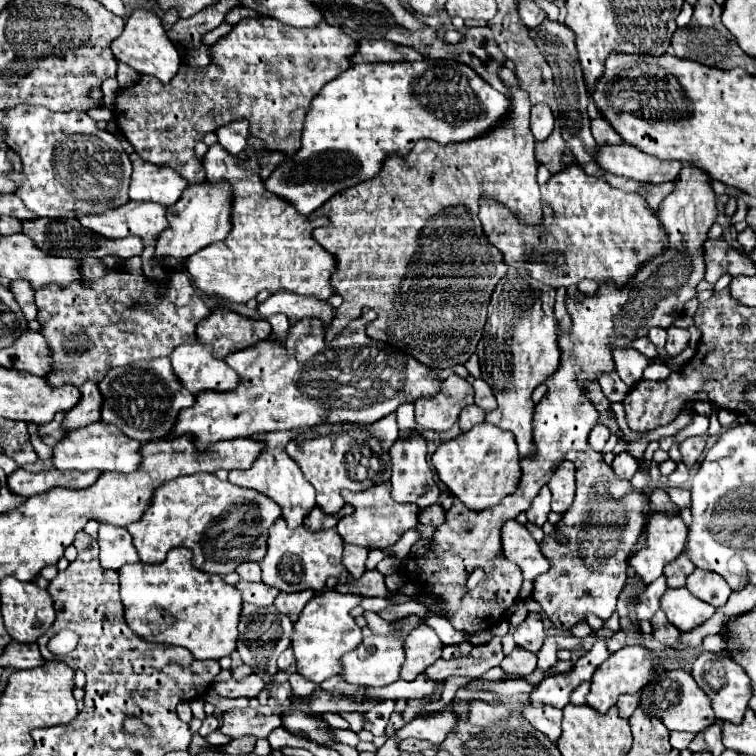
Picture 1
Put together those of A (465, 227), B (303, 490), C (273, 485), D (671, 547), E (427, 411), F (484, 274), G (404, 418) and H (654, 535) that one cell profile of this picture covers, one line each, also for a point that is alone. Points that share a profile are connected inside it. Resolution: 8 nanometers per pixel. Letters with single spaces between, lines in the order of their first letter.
A F
B C
D H
E
G

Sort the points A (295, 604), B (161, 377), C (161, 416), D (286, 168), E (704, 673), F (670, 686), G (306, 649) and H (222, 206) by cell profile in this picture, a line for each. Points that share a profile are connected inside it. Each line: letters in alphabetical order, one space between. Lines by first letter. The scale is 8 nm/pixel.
A
B C
D
E
F
G
H

